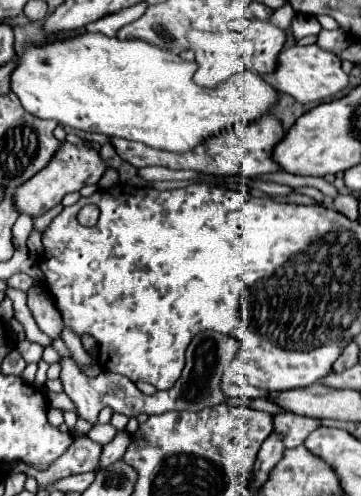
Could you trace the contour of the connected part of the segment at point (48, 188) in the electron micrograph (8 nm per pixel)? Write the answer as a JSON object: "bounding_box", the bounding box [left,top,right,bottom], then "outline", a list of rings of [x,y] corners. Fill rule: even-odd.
{"bounding_box":[16,142,108,216],"outline":[[[66,142],[62,146],[62,150],[50,160],[50,166],[46,166],[46,170],[40,170],[34,178],[30,178],[28,182],[24,182],[18,190],[16,190],[16,206],[22,214],[30,214],[30,216],[40,216],[46,210],[54,208],[56,204],[60,204],[60,200],[70,194],[70,192],[78,192],[80,188],[84,188],[86,184],[98,184],[98,180],[102,178],[104,170],[108,168],[108,164],[104,164],[104,160],[100,158],[98,150],[88,148],[84,144],[74,146],[70,142]]]}

